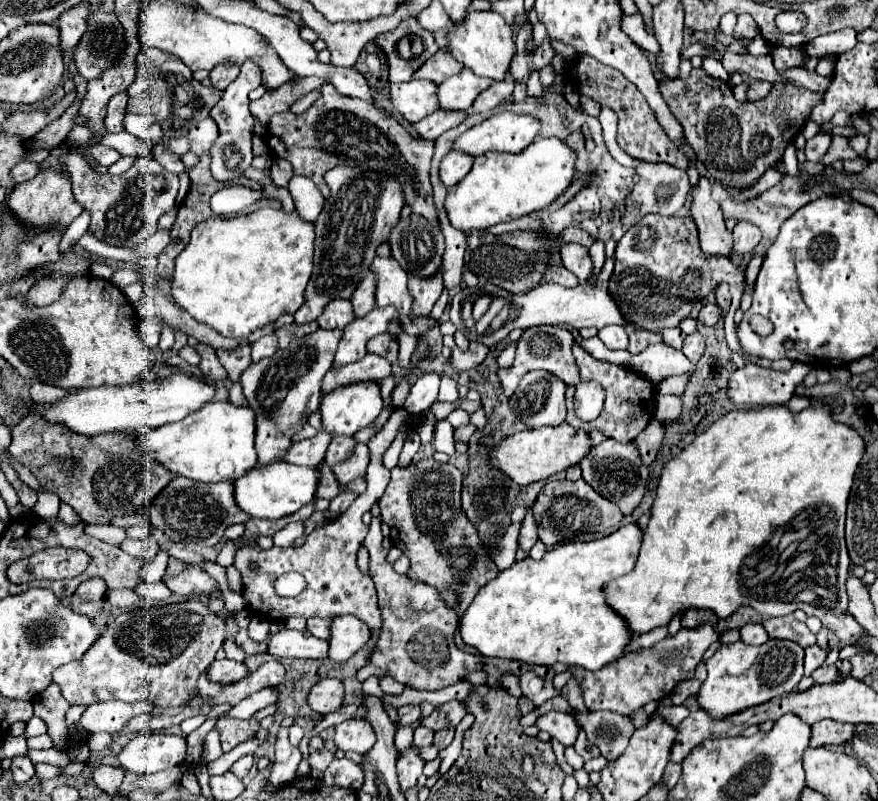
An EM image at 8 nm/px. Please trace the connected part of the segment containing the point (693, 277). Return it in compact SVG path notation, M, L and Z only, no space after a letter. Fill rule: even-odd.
M645 215L645 219L635 223L627 231L627 235L623 235L621 241L617 243L615 269L613 269L613 275L609 279L609 293L613 295L613 301L617 303L617 307L621 307L621 313L625 315L625 319L629 319L629 323L633 323L633 327L645 329L645 331L651 331L651 333L661 333L663 329L679 327L679 323L689 317L695 303L703 301L721 281L727 281L730 286L731 302L736 302L734 309L723 316L725 337L727 337L729 347L733 351L741 353L739 343L737 343L737 335L735 335L737 327L735 327L734 314L740 308L741 298L745 292L744 271L737 271L737 267L725 257L705 255L701 251L699 239L697 239L697 227L695 227L691 217ZM675 253L681 253L681 269L675 265Z

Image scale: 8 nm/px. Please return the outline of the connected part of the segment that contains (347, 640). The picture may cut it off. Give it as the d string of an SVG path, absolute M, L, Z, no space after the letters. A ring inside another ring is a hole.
M355 615L335 617L331 625L329 639L329 659L347 661L359 649L363 649L371 639L371 629L367 623L361 623Z

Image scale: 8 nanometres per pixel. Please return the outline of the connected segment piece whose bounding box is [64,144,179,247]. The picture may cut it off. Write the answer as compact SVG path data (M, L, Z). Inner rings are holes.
M67 144L64 162L71 173L72 190L77 203L89 213L91 223L89 231L97 239L105 239L107 235L107 213L111 209L111 245L115 247L133 247L141 239L153 235L157 231L157 221L161 215L175 207L177 191L179 191L179 177L165 171L157 161L151 157L139 157L129 171L121 175L96 173L89 168L87 161L75 150L77 146Z

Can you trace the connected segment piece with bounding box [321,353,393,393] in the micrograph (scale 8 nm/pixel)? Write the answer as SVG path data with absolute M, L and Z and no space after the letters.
M365 355L365 359L351 363L347 367L341 367L337 371L329 371L323 379L323 393L329 393L345 383L353 383L353 381L375 381L381 383L389 373L391 373L393 365L389 363L389 359L383 359L383 355Z

